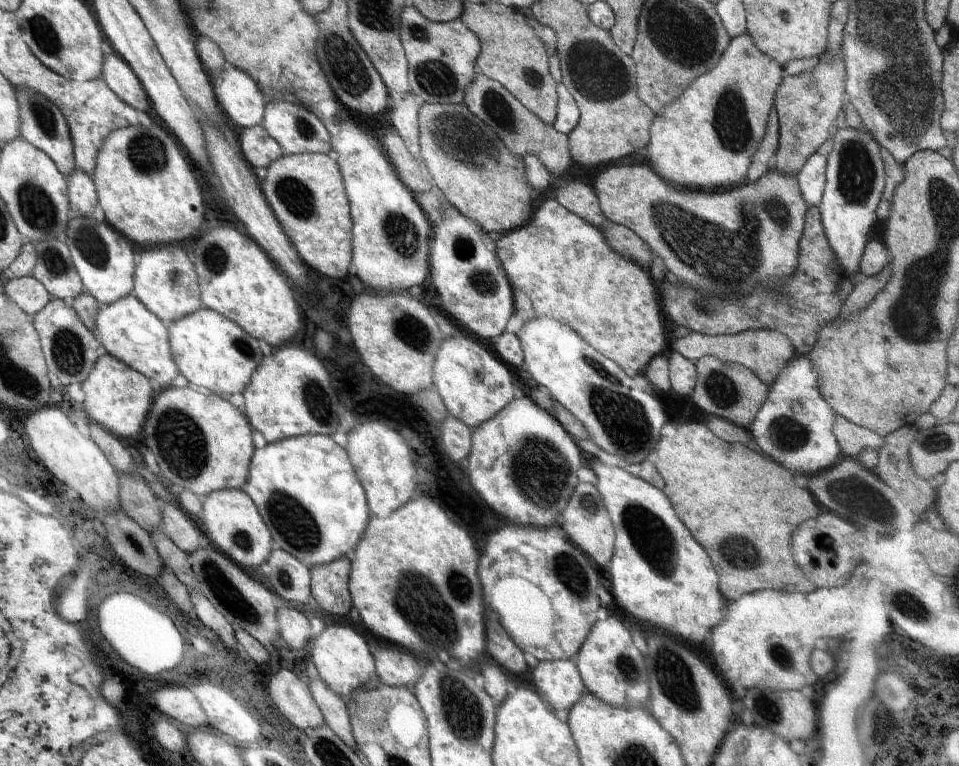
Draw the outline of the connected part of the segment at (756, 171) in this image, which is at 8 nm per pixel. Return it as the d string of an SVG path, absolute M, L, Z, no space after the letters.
M774 105L770 114L768 114L768 122L766 123L766 134L759 144L758 150L754 152L752 160L747 172L746 181L756 182L760 176L764 176L766 172L774 169L774 158L777 153L779 144L779 118Z

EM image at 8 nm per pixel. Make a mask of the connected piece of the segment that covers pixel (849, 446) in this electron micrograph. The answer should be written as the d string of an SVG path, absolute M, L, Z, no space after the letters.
M836 414L832 432L841 450L853 458L858 456L864 448L879 450L884 446L884 442L886 442L885 438L880 438L875 432L860 428L857 424L848 422L846 418L838 414Z

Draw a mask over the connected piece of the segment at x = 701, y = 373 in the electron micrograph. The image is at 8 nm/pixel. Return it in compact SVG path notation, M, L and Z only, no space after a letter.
M703 356L694 362L697 379L692 402L706 414L722 418L749 429L756 413L768 396L768 387L749 368L735 362L722 362L718 358Z

